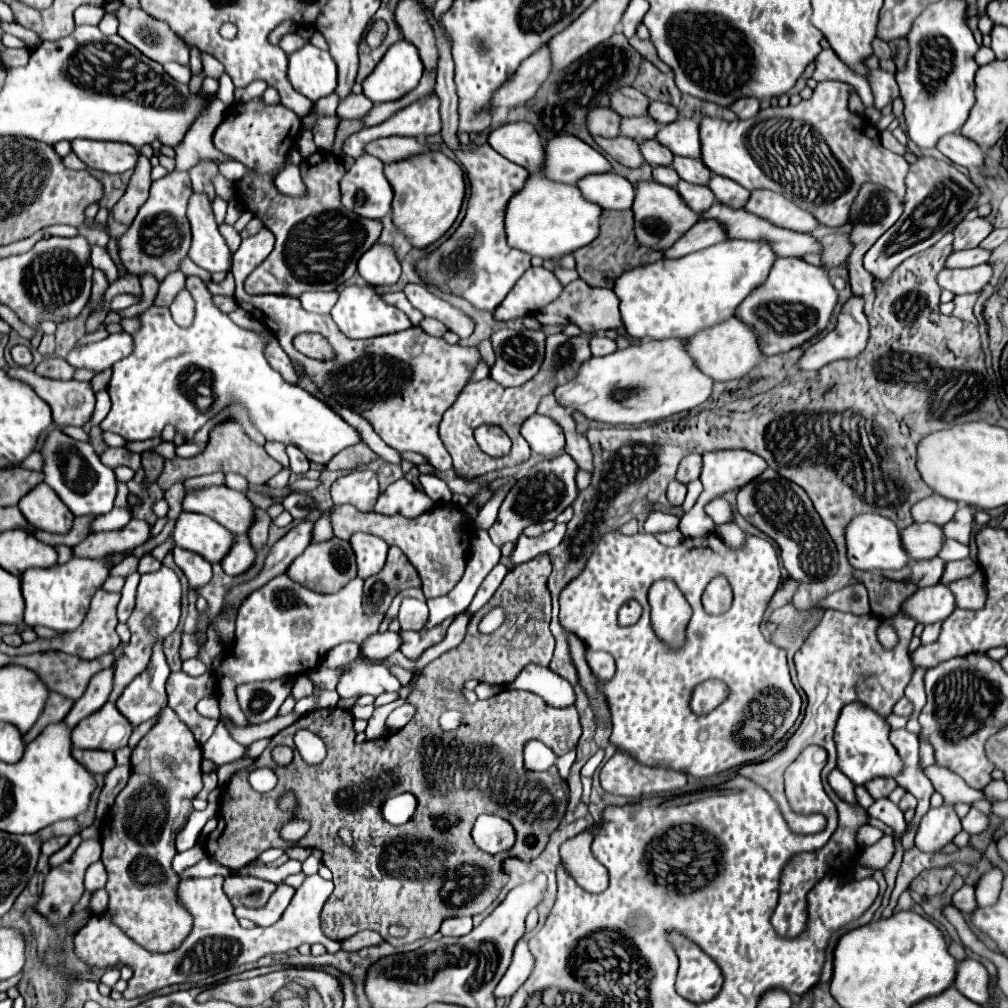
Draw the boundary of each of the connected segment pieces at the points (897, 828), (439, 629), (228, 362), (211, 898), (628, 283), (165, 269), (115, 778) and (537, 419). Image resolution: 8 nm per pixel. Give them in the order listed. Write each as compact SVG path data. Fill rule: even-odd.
M887 798L877 800L877 802L869 808L869 814L871 814L873 818L879 818L881 822L885 822L889 828L893 828L895 838L901 838L901 836L905 834L907 822L905 822L905 818L903 818L903 812L901 812L893 802L889 802Z
M447 618L443 624L436 626L430 630L425 631L426 634L419 634L421 631L400 631L399 634L402 638L402 645L400 647L400 651L407 656L407 658L411 658L411 660L415 660L417 656L421 656L429 646L433 646L433 644L437 644L437 642L441 642L443 638L445 638L445 632L447 632L447 628L449 628L449 624L451 624L451 620L453 618Z
M197 276L187 278L187 288L195 300L195 320L189 328L181 328L173 322L171 312L161 306L151 306L141 312L137 318L141 328L133 332L133 352L123 360L113 364L113 376L109 382L109 396L112 402L111 412L99 424L101 430L115 432L125 440L149 440L161 436L161 430L171 424L177 434L187 442L195 432L205 426L213 416L225 408L239 404L249 412L251 424L265 436L265 440L277 440L283 444L297 446L309 462L327 464L337 452L351 444L359 444L359 434L323 400L315 398L297 384L287 384L279 372L275 372L263 356L265 338L255 332L247 332L233 324L225 312L213 306L211 294L205 288L203 280Z
M319 874L307 876L301 886L296 889L289 904L283 912L283 918L269 928L255 926L253 930L241 928L239 920L235 918L234 907L231 900L223 891L224 878L211 876L211 878L185 878L179 884L179 900L183 906L189 908L193 914L193 930L187 940L171 954L149 954L147 950L139 948L131 938L127 938L115 924L111 924L109 912L92 916L89 922L76 935L74 939L74 952L78 959L89 966L97 968L113 968L113 966L129 966L133 970L133 980L129 980L123 998L139 998L151 992L157 992L171 984L201 984L201 980L223 972L231 966L241 966L255 962L267 954L283 954L289 950L299 948L301 944L323 944L327 952L337 952L341 946L339 942L327 938L321 930L321 908L325 900L333 892L333 882L321 878Z
M723 240L711 248L699 250L695 254L677 258L677 260L657 260L655 264L647 264L647 268L633 268L625 272L615 282L617 298L621 300L621 320L629 336L633 338L689 338L705 328L717 326L723 320L729 320L735 314L735 308L765 280L767 274L777 260L777 254L765 240Z
M147 198L145 206L139 208L133 224L125 232L125 236L119 240L121 246L121 260L127 272L139 274L139 272L155 272L157 280L163 280L169 272L177 270L179 260L187 256L189 250L189 222L185 216L189 198L177 198L177 200L161 200L153 202Z
M115 766L111 772L107 772L105 786L101 790L99 804L97 804L97 818L107 814L107 810L113 806L113 800L115 800L117 792L123 790L129 776L131 776L131 766Z
M541 414L529 416L521 426L521 434L529 442L531 450L545 458L559 454L565 446L565 438L563 438L559 424Z

